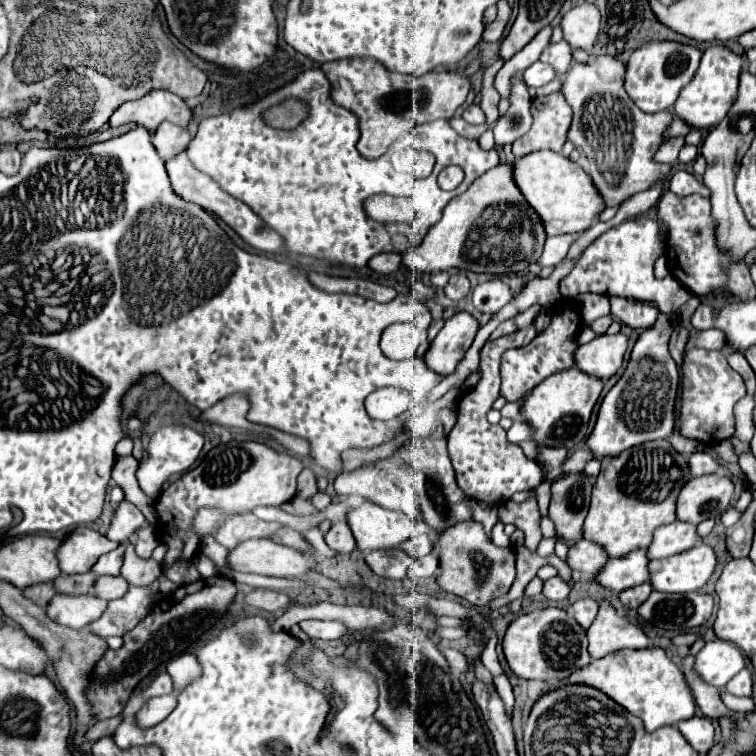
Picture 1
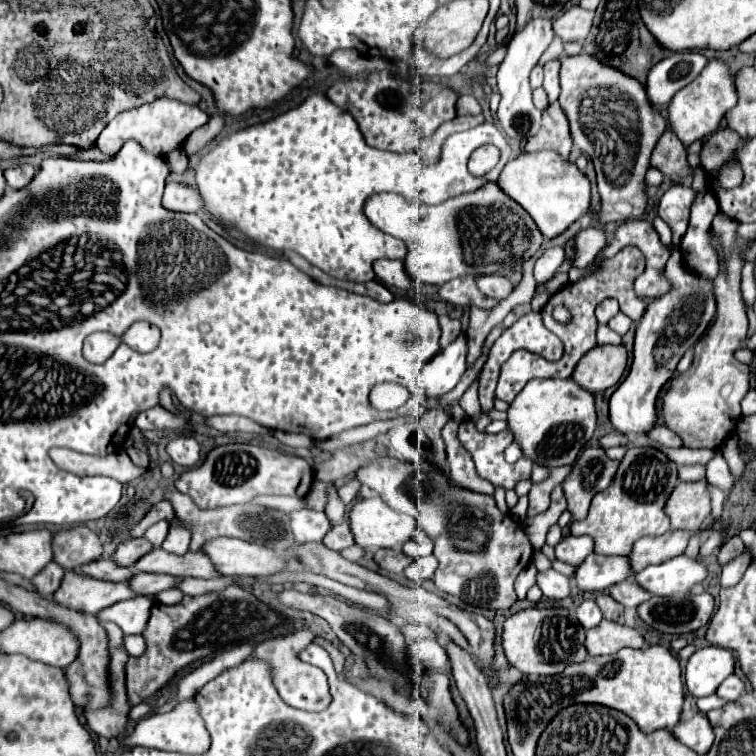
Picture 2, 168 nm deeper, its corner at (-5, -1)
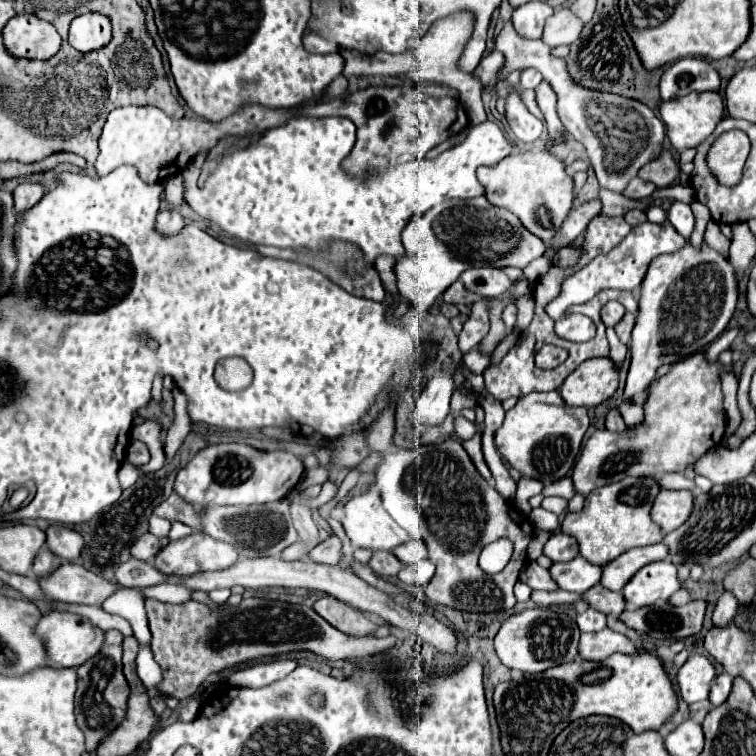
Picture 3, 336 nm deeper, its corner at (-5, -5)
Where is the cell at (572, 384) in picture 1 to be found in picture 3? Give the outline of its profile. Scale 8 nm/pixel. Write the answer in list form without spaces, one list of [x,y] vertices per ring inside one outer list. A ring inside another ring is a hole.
[[[558,391],[528,393],[506,413],[504,425],[496,431],[494,441],[500,455],[520,473],[542,481],[544,485],[566,477],[580,453],[584,433],[588,431],[588,413],[584,407],[566,407]]]

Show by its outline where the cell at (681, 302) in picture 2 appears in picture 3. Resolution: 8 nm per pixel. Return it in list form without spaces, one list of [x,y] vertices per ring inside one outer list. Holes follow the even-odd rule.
[[[690,243],[682,247],[682,251],[676,251],[676,255],[660,255],[652,261],[652,267],[648,269],[648,275],[642,283],[640,291],[640,311],[636,317],[636,325],[632,331],[630,341],[630,353],[632,363],[628,369],[626,389],[624,389],[624,401],[634,401],[636,395],[646,395],[650,383],[656,379],[656,371],[664,363],[676,363],[678,359],[684,359],[686,355],[696,353],[696,349],[708,347],[728,325],[734,307],[738,299],[738,285],[734,279],[734,269],[728,259],[724,259],[718,251],[710,247],[702,247],[696,251]]]

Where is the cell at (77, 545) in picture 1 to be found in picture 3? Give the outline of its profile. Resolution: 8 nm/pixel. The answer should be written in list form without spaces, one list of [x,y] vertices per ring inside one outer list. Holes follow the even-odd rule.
[[[52,525],[52,527],[48,527],[46,535],[48,535],[48,541],[46,541],[48,549],[54,555],[58,555],[60,559],[70,563],[80,557],[82,547],[84,547],[84,539],[74,529],[68,529],[62,525]]]

